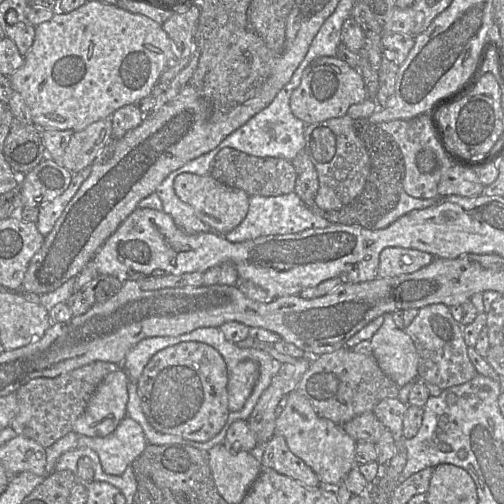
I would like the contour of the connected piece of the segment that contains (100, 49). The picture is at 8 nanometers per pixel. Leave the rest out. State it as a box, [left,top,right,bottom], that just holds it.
[9,1,175,132]

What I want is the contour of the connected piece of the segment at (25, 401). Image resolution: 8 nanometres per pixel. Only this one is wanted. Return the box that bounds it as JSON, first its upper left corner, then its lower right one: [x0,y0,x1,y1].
[10,362,121,449]

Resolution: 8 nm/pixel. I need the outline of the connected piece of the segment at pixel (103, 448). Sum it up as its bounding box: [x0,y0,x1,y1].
[76,416,147,476]

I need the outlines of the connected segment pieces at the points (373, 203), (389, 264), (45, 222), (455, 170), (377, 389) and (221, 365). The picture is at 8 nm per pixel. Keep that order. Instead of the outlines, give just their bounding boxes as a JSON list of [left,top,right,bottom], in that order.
[[314,118,405,229],[378,247,434,278],[35,166,91,237],[437,166,484,197],[295,347,400,426],[137,342,228,442]]

